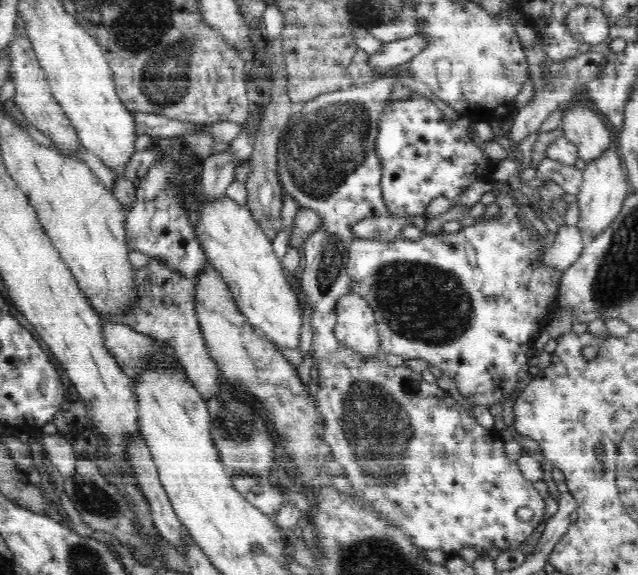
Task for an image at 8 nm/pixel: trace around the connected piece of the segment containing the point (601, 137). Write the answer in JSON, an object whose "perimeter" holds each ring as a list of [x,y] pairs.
{"perimeter":[[[569,107],[564,114],[562,128],[564,137],[573,143],[586,164],[602,157],[605,149],[613,145],[612,132],[602,123],[601,116],[589,107]]]}

